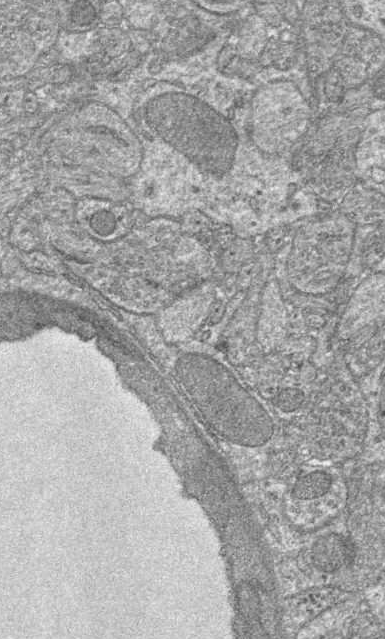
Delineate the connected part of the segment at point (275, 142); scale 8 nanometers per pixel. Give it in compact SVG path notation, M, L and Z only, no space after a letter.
M277 81L257 89L252 99L250 137L264 153L280 154L288 151L299 139L306 136L313 120L310 103L292 81Z

